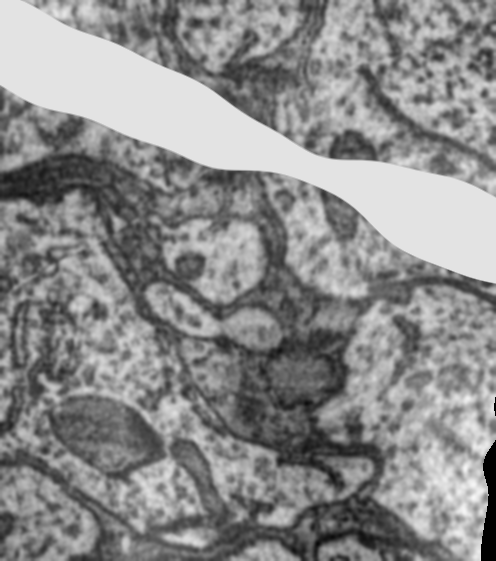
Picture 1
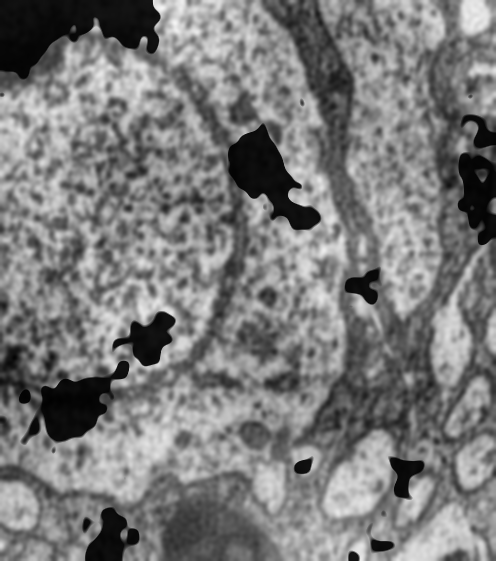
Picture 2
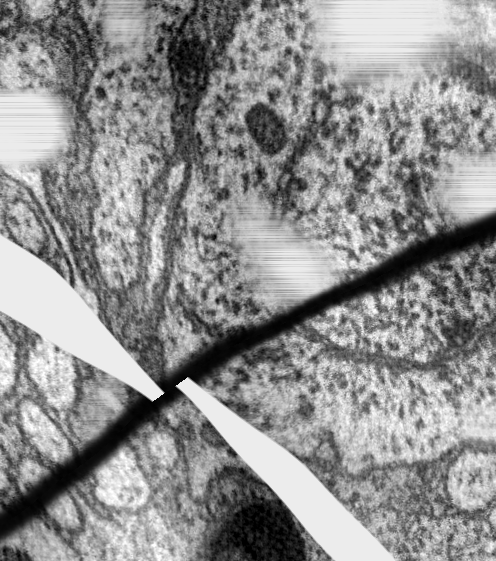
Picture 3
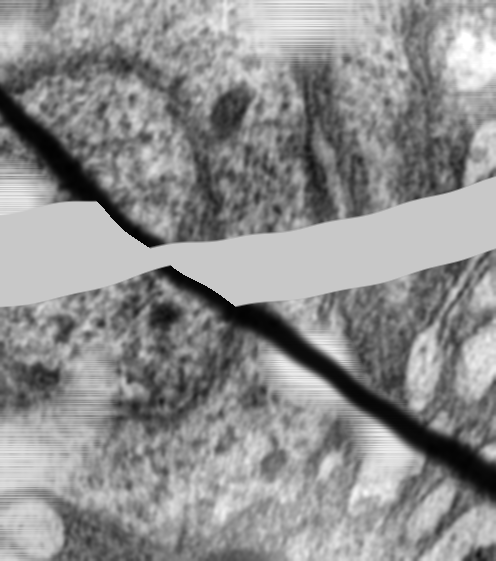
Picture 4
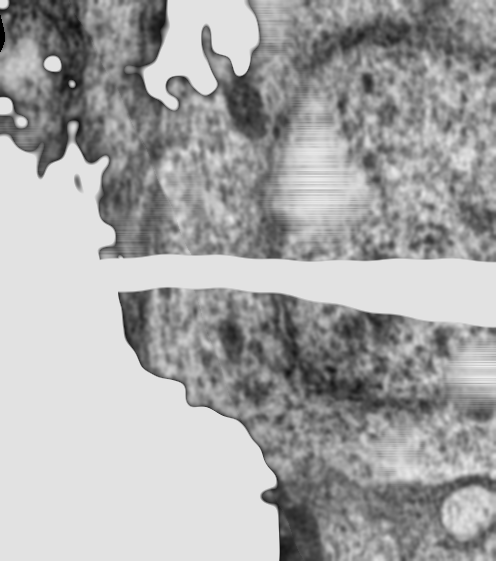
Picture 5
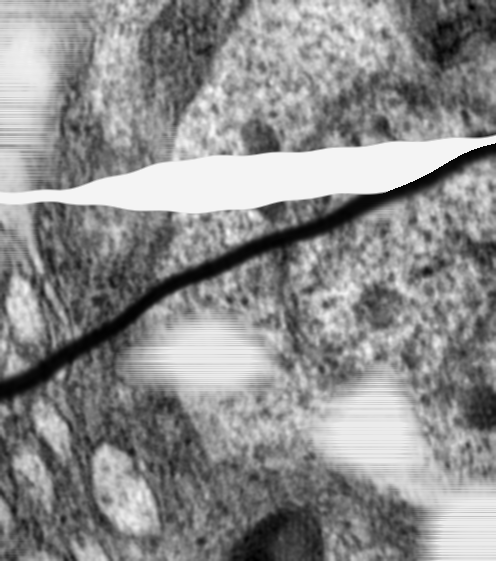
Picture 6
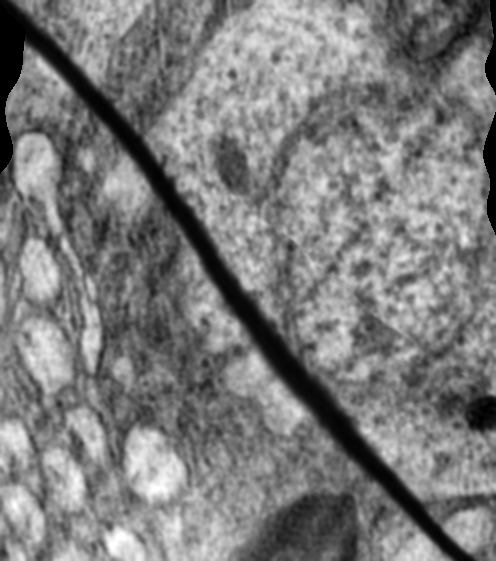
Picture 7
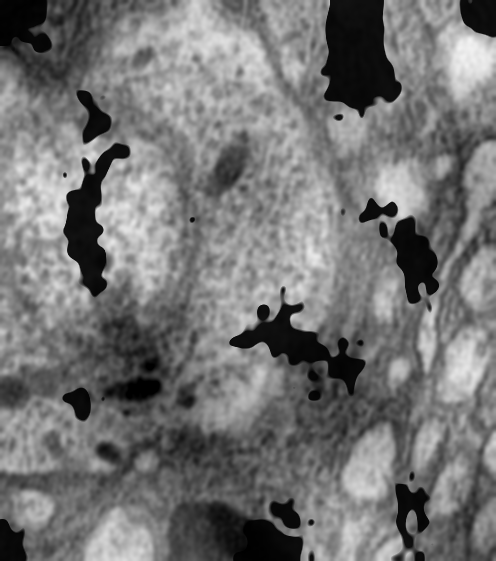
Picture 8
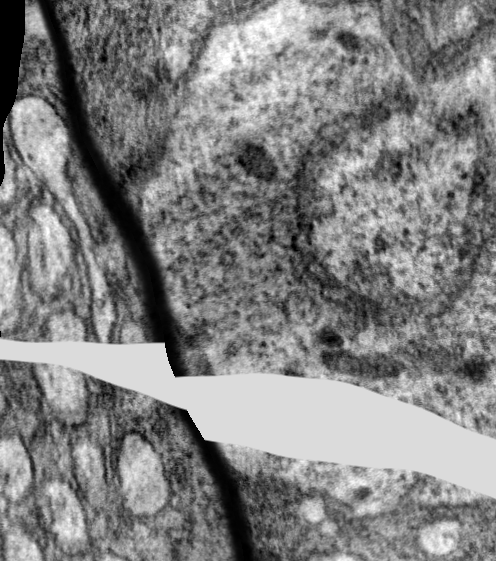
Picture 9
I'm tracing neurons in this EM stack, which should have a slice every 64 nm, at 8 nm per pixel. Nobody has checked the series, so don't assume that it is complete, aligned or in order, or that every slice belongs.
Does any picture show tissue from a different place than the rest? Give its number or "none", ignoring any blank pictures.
1

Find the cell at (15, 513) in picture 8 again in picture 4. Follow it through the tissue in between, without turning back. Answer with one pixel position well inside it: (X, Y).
(36, 528)

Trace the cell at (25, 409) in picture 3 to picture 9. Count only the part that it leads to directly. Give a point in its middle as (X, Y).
(90, 472)

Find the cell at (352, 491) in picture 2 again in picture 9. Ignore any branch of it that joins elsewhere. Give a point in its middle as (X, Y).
(145, 491)

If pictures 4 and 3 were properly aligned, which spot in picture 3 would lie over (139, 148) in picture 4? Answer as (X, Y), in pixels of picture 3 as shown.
(355, 171)

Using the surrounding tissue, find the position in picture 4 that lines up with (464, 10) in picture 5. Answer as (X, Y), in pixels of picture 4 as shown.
(8, 54)

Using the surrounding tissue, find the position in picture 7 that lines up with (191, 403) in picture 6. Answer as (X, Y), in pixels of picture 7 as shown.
(225, 383)

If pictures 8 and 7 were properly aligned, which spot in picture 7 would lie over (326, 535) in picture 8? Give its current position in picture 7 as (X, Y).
(198, 528)

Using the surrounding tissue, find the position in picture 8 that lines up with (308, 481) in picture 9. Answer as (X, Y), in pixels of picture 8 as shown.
(149, 430)

